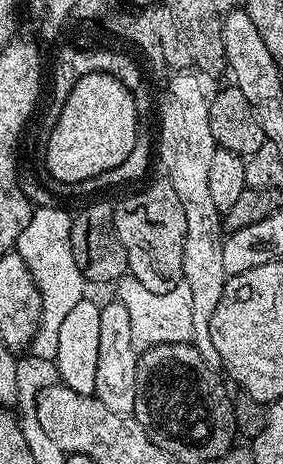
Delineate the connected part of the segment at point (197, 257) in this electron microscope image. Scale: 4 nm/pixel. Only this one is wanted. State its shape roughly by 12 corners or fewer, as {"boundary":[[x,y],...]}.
{"boundary":[[174,73],[156,159],[184,209],[192,342],[218,363],[210,322],[228,278],[223,212],[208,190],[208,95]]}

